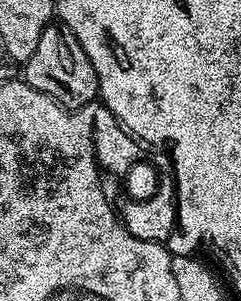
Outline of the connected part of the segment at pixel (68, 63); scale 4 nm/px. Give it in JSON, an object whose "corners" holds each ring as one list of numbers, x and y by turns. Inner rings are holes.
{"corners":[[62,22,48,24,37,42,37,50,33,50,33,58,27,60,25,71,26,84,53,98,62,108,83,108,99,96,99,79,89,58,85,50,81,50,81,42,77,42,75,35]]}

